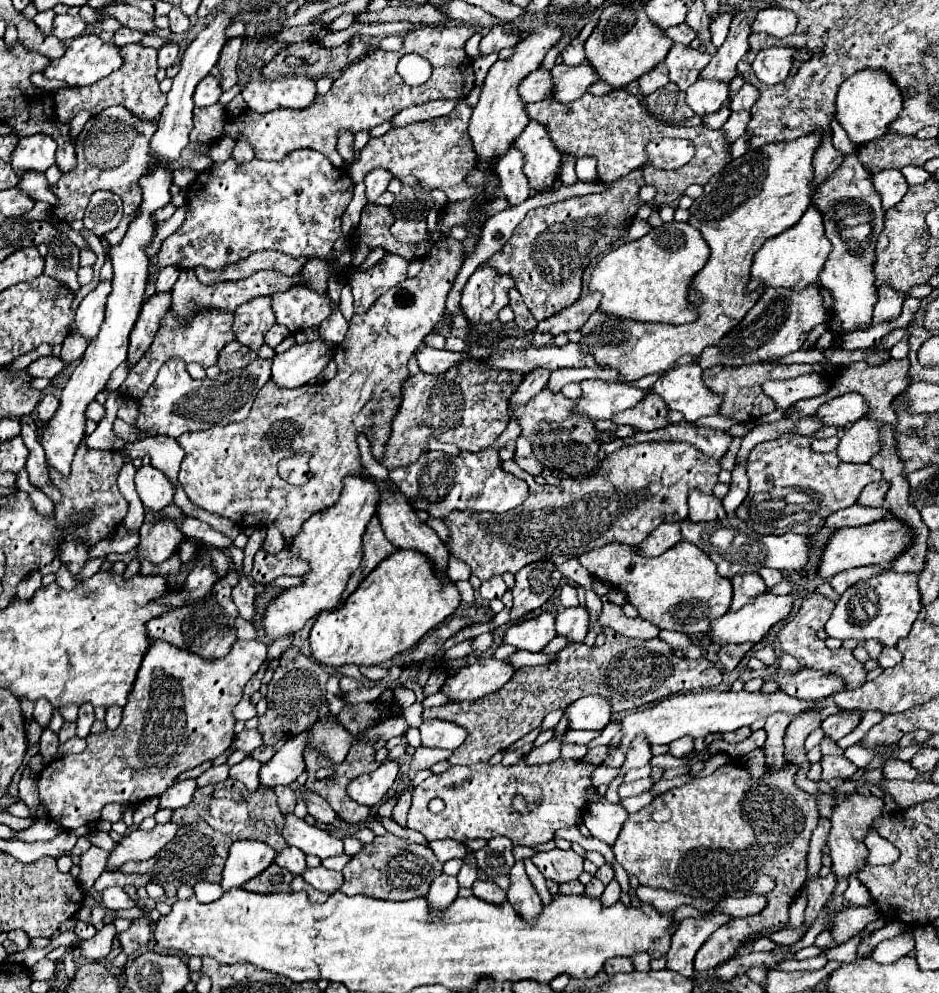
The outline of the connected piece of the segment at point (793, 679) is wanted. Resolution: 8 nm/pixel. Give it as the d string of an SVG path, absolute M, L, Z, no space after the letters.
M774 670L768 678L778 680L780 690L786 690L786 694L800 698L800 700L820 700L830 694L842 692L846 682L836 674L826 674L822 670L800 670L796 674L784 674L780 670Z

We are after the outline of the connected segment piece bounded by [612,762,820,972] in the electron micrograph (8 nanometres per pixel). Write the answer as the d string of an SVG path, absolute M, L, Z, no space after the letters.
M728 762L714 774L694 778L684 786L672 788L654 798L650 806L630 814L616 844L612 846L616 862L630 876L636 876L640 884L664 888L670 892L676 890L694 898L720 898L732 890L748 890L760 876L772 876L776 880L774 894L766 894L768 906L760 914L738 918L738 922L728 922L704 942L702 950L698 950L694 960L696 972L708 972L736 956L742 944L752 934L762 934L766 930L778 932L788 924L790 904L800 892L806 878L806 854L810 834L820 820L814 796L794 784L796 774L798 766L788 764L784 768L768 768L762 778L752 778L746 764L740 766L738 762Z

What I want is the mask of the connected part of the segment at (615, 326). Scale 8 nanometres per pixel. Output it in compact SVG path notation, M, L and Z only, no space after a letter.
M814 132L790 142L774 142L760 150L750 150L710 178L704 186L706 192L694 200L690 206L690 224L712 250L706 268L698 272L690 288L690 302L698 304L700 312L696 322L662 327L660 322L624 320L596 310L580 328L580 350L594 356L596 364L616 370L618 382L634 382L642 376L668 370L684 354L698 356L704 348L718 346L764 294L762 286L754 294L746 294L754 254L766 240L792 228L812 204L812 158L820 144L822 134Z

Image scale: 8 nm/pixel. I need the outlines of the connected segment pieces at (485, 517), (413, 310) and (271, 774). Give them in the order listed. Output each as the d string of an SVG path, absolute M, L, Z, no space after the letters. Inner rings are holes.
M644 442L644 444L622 446L618 452L610 456L608 462L602 464L598 472L590 474L590 478L562 478L558 486L536 484L536 480L524 470L520 470L520 466L514 460L506 462L506 470L508 468L512 468L516 478L528 484L528 498L522 502L522 506L506 514L454 512L450 514L450 518L446 518L446 526L450 528L450 536L452 536L446 548L456 558L464 560L472 568L472 574L478 576L480 580L488 580L504 572L516 574L526 564L538 560L548 560L558 566L566 562L566 558L578 558L582 552L610 542L638 544L660 524L686 518L688 490L698 488L710 494L718 482L718 472L720 472L720 464L714 458L708 458L696 446L690 446L686 442Z
M444 238L434 246L430 256L424 260L422 272L414 280L404 280L374 302L366 314L354 314L346 338L336 348L338 356L338 374L324 384L282 388L276 382L268 380L258 392L254 406L246 420L214 426L204 432L190 432L178 438L178 444L186 450L186 456L180 466L178 482L186 490L190 502L196 506L234 520L240 528L246 526L278 526L286 540L300 534L302 524L316 512L334 506L340 498L344 478L358 476L364 470L358 450L358 434L374 432L374 460L382 462L388 438L392 434L392 420L402 404L402 384L408 378L408 360L422 342L426 334L442 320L446 310L446 296L452 290L452 284L464 264L466 248L460 240ZM292 452L310 452L314 478L304 486L290 486L278 476L278 462Z
M310 726L300 732L298 736L292 736L286 740L286 744L272 756L270 762L266 762L260 770L260 784L274 788L274 786L288 786L292 784L302 772L304 772L304 748L308 740Z

